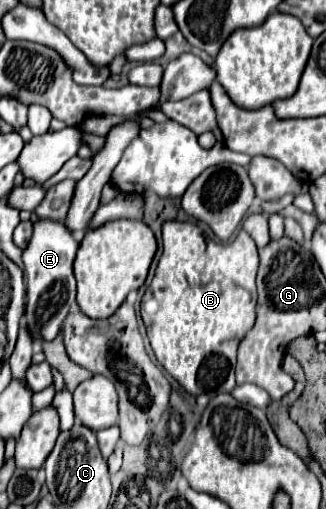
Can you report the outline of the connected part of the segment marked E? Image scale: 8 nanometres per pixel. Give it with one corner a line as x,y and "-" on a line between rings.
37,219
33,223
33,235
23,249
25,279
27,279
27,313
23,321
27,323
31,335
37,339
53,339
63,325
69,305
75,303
75,277
73,277
73,259
79,249
79,239
73,231
67,229
63,221

